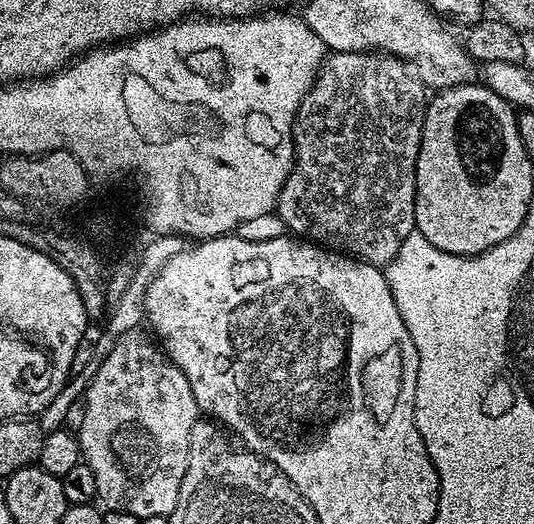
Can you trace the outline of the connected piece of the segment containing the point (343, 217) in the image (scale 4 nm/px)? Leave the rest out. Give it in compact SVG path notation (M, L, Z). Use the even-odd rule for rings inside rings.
M336 51L328 54L319 66L319 72L309 93L305 93L295 114L295 124L291 130L291 136L295 142L295 166L291 168L289 177L281 189L277 204L277 213L281 217L284 228L294 233L300 240L310 241L320 247L358 257L365 263L376 265L391 263L393 257L397 257L401 249L401 241L405 241L405 237L409 237L409 233L416 230L415 174L428 102L428 88L424 87L419 76L415 74L414 67L406 63L404 59L397 58L396 55L384 55L377 51Z

